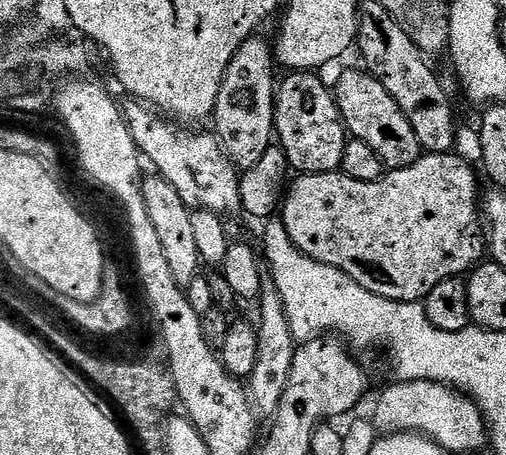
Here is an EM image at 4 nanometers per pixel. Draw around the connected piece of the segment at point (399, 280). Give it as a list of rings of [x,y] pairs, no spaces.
[[[444,152],[422,155],[421,159],[416,160],[411,166],[394,168],[376,182],[359,182],[355,178],[342,174],[340,171],[311,172],[298,175],[296,177],[297,181],[294,184],[292,181],[288,185],[283,197],[283,203],[279,209],[279,220],[285,224],[294,246],[300,249],[303,254],[310,256],[315,262],[345,271],[356,284],[363,286],[363,290],[388,300],[400,300],[402,304],[424,301],[426,296],[431,294],[431,290],[435,289],[435,286],[439,285],[439,283],[453,277],[460,277],[462,274],[468,273],[474,266],[482,263],[487,252],[487,240],[484,235],[481,237],[481,224],[477,221],[477,210],[479,214],[477,176],[473,173],[473,168],[467,161],[460,160],[455,155]]]

